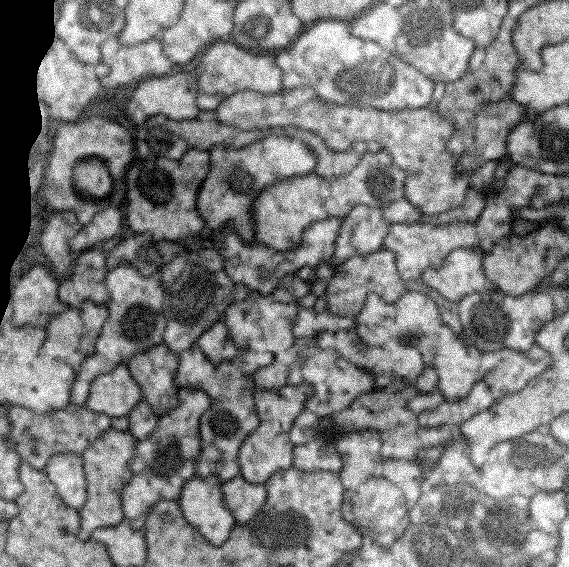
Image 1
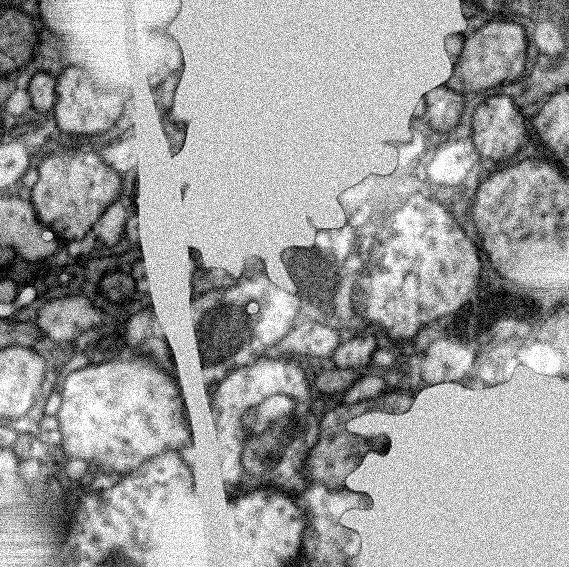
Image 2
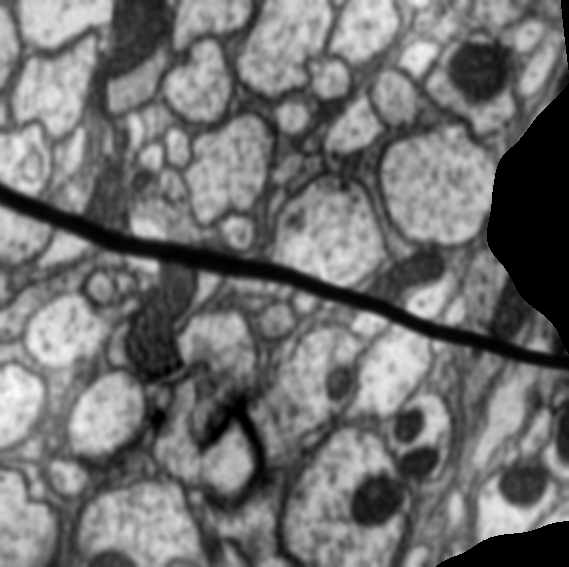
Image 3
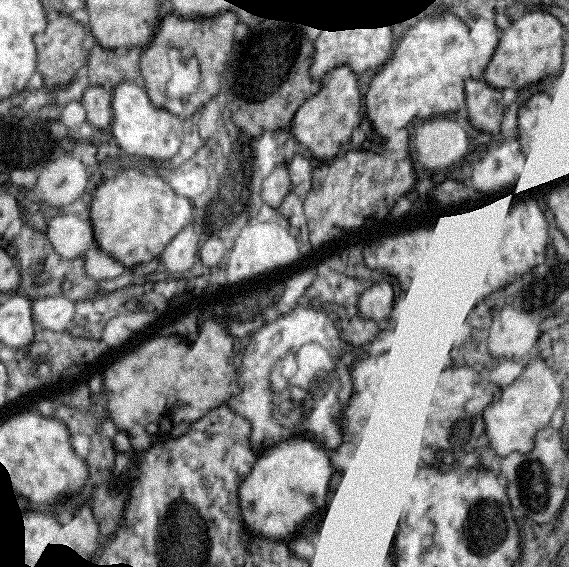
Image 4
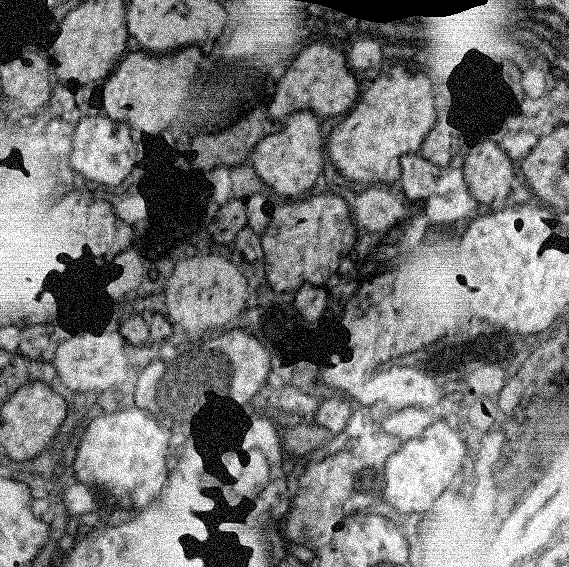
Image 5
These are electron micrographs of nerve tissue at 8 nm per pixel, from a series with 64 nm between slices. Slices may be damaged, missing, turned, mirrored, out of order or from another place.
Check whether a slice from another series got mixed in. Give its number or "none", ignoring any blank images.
1

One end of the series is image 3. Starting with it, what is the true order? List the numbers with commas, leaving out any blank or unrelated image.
3, 5, 4, 2

